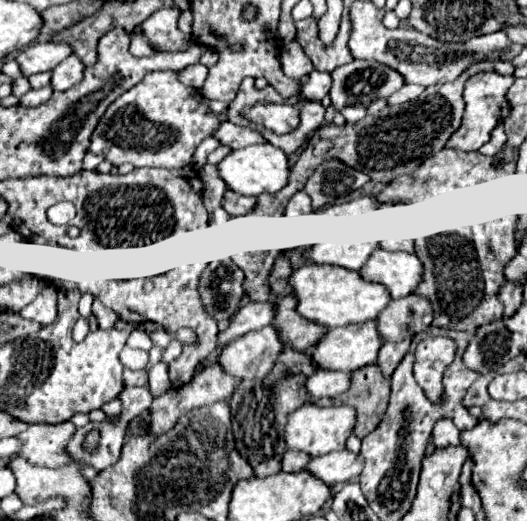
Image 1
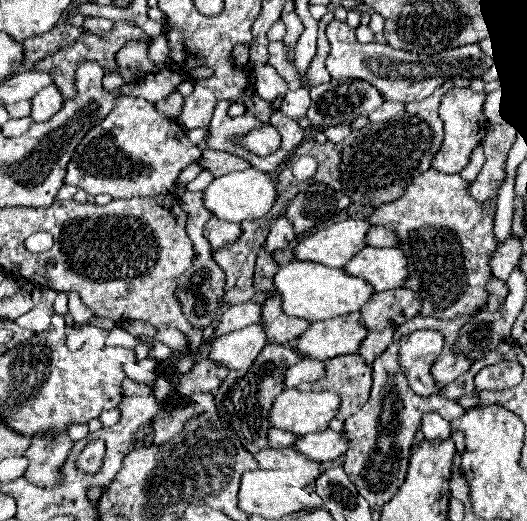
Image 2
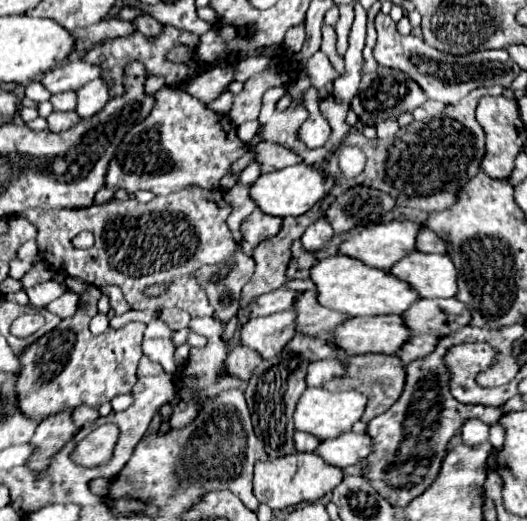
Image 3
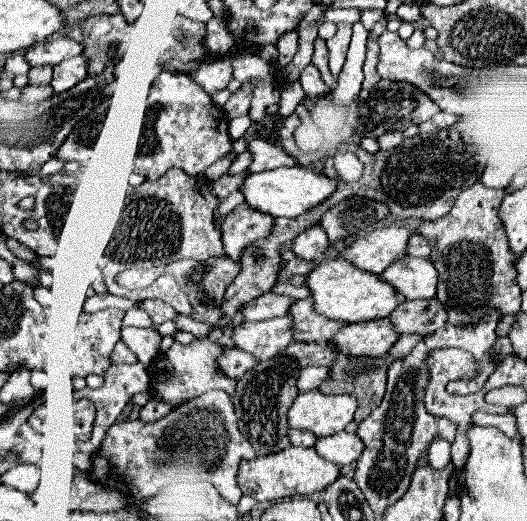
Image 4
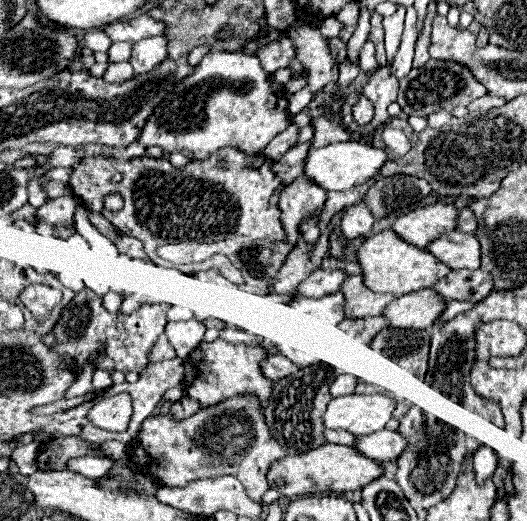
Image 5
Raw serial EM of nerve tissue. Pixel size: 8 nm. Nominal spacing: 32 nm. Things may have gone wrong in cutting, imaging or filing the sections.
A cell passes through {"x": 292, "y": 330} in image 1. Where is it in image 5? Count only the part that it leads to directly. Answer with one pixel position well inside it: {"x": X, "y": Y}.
{"x": 359, "y": 303}

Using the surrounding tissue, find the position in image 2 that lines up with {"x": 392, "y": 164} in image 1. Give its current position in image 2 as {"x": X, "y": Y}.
{"x": 375, "y": 186}

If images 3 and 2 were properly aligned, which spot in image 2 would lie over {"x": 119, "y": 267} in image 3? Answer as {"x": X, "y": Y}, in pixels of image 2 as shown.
{"x": 76, "y": 271}

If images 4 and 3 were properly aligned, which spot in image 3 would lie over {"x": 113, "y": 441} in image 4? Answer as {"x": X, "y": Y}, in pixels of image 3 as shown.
{"x": 139, "y": 461}

